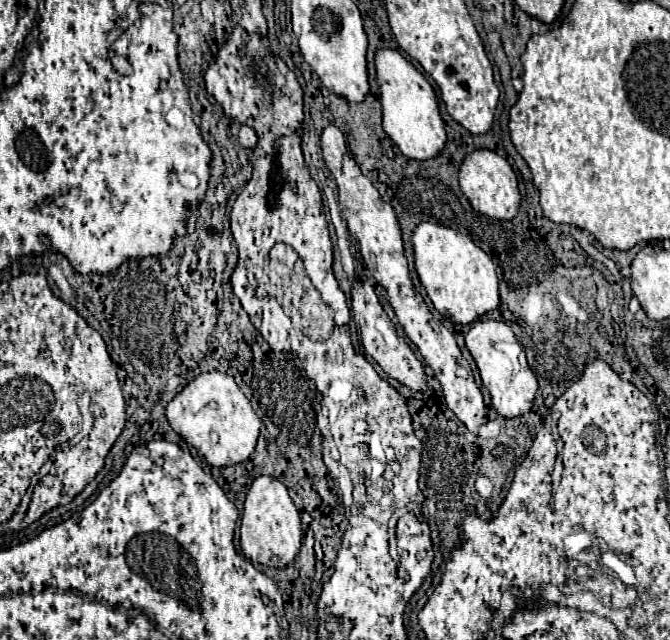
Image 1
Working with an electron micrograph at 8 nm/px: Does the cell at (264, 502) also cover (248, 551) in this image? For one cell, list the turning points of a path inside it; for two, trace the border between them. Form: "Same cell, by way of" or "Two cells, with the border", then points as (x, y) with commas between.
Same cell, by way of (259, 531)

